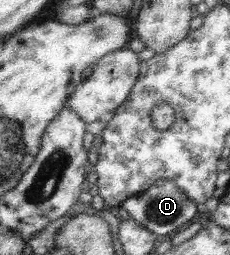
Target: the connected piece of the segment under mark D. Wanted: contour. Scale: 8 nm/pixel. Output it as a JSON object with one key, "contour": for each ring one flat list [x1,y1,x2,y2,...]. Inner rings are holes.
{"contour":[[170,179,158,180,148,191,128,197,122,206,129,212,133,220,148,228,152,233,162,236,172,234,172,232,178,233,181,229,187,228,198,216,198,211,203,210,198,202,188,198,188,194,181,186,178,186,178,183]]}

